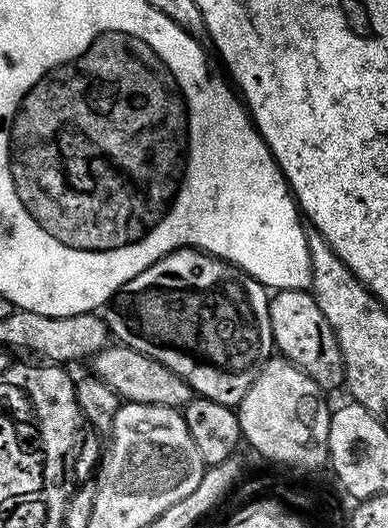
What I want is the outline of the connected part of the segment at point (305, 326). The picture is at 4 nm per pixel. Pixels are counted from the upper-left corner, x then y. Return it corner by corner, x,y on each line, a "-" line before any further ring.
279,290
270,302
270,330
274,333
274,342
278,345
277,353
294,366
299,366
312,381
323,388
343,385
346,367
342,365
342,353
338,347
338,337
328,324
324,312
320,312
320,304
313,293
305,290

